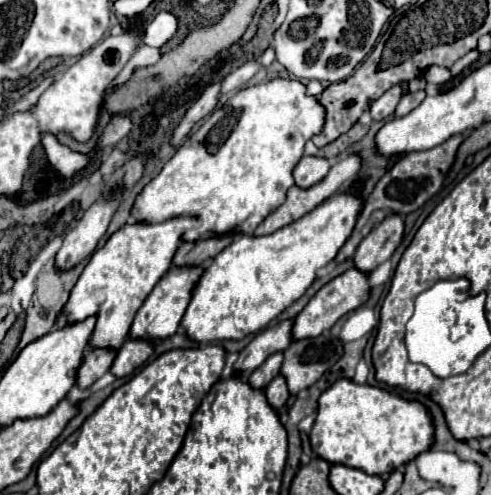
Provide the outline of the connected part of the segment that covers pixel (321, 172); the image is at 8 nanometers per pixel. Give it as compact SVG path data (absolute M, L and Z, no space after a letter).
M303 157L297 163L295 171L293 171L295 183L299 187L307 189L307 187L319 183L329 173L329 169L331 169L331 163L327 159L323 159L323 157Z

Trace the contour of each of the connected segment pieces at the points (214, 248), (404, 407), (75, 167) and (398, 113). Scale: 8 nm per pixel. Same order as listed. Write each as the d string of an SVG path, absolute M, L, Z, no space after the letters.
M217 235L209 239L199 241L185 241L179 245L179 251L175 253L173 263L175 265L203 265L207 259L213 259L233 241L231 235Z
M339 379L319 397L317 419L311 429L311 447L329 463L355 467L369 475L381 475L409 463L433 443L433 417L417 399L407 401L387 389L359 385L351 379Z
M43 133L43 147L47 153L49 163L63 175L63 177L73 177L81 169L85 169L93 157L91 153L71 153L69 147L61 145L59 139L53 133Z
M417 91L417 93L407 93L401 101L399 101L399 107L395 109L395 117L403 117L407 113L411 113L415 107L419 107L419 103L425 99L425 91Z

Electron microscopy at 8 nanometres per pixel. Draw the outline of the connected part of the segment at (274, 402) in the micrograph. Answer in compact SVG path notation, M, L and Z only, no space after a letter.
M277 375L277 377L267 385L265 393L267 393L267 401L271 403L271 407L273 407L273 409L281 409L281 407L287 403L287 399L289 399L289 389L287 389L285 377L283 377L283 375Z

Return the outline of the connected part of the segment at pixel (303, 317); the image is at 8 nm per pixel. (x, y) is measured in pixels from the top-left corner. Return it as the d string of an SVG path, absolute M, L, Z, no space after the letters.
M351 267L345 273L341 273L339 277L335 277L333 281L329 281L327 285L323 285L317 295L305 305L305 309L295 317L295 327L293 327L293 339L307 339L307 337L317 337L323 331L329 331L343 315L359 309L363 303L367 303L371 293L371 285L369 285L369 273Z

